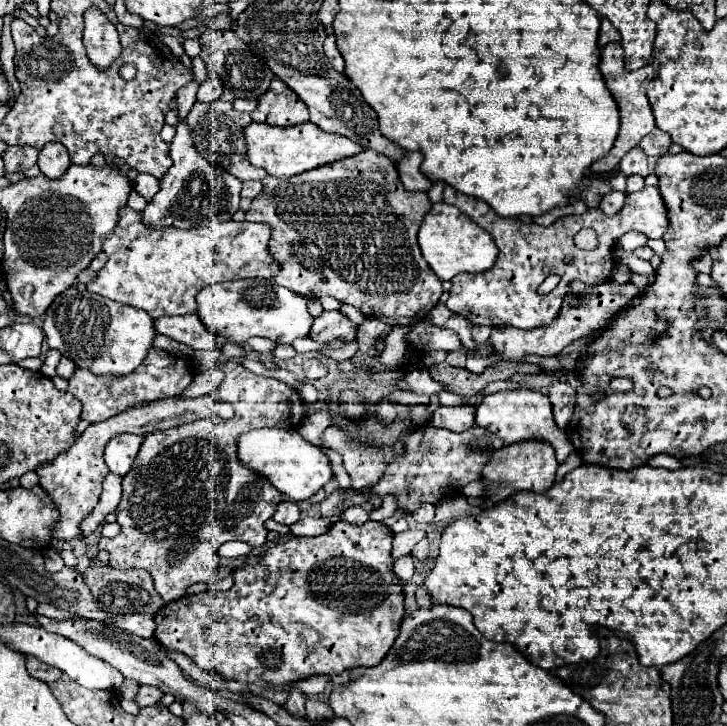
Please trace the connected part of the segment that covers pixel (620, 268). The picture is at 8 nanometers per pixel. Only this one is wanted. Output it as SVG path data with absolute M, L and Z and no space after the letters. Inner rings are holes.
M617 264L613 270L613 280L619 284L627 284L631 282L631 270L627 264Z

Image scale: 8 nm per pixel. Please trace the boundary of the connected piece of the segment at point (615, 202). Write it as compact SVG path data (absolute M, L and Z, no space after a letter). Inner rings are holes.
M611 192L611 194L607 194L607 196L601 200L599 208L601 208L603 214L611 216L611 214L615 214L615 212L621 212L621 206L623 206L623 204L625 204L625 194L623 194L623 192Z

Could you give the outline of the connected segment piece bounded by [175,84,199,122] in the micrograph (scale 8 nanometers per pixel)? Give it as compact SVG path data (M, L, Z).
M188 84L188 86L185 85L182 88L183 92L177 92L175 99L179 109L177 112L179 122L182 122L186 118L195 103L198 87L198 84Z

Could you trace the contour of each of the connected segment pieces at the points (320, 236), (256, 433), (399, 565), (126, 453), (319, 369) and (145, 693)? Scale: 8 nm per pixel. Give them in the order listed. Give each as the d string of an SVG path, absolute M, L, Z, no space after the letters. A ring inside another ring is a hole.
M363 150L353 158L319 166L317 170L309 170L309 174L297 174L297 178L263 178L263 190L251 202L247 220L265 222L273 228L269 252L281 264L281 272L273 278L277 286L285 286L305 298L333 296L359 308L367 318L381 318L391 326L413 326L435 308L443 294L441 280L429 268L417 244L419 222L429 210L431 202L427 194L405 190L395 164L387 156ZM389 236L405 238L397 242Z
M261 428L261 430L251 430L247 434L241 434L237 440L239 446L239 460L257 470L259 474L267 476L271 484L287 494L289 500L301 502L317 494L325 484L329 484L335 478L333 466L327 458L327 454L307 442L297 430L277 430L277 428Z
M403 556L403 558L399 558L399 560L395 562L393 570L395 570L395 574L397 574L401 580L409 582L411 576L413 576L413 556Z
M119 434L119 436L115 436L105 446L105 464L107 464L107 468L113 474L123 478L125 472L131 470L141 442L143 442L143 436L135 436L135 434Z
M311 358L311 360L305 360L303 362L303 372L305 372L305 378L307 380L315 380L315 378L325 376L327 374L327 368L317 358Z
M141 686L139 692L137 692L137 696L135 696L135 702L141 708L147 708L147 706L157 704L161 700L161 696L163 696L163 692L159 688L155 688L155 686Z

